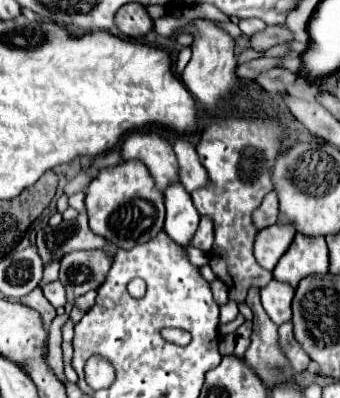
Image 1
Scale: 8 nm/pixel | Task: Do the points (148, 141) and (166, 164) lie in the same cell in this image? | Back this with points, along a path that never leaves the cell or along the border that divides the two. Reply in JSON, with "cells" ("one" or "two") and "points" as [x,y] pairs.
{"cells":"one","points":[[164,154]]}

